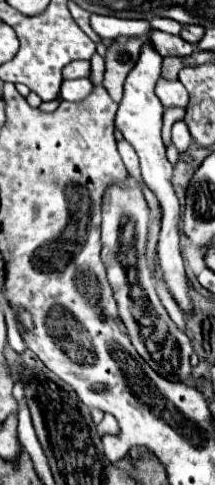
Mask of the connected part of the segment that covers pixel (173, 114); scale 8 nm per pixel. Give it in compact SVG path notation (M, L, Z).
M169 109L169 111L165 111L165 115L163 115L163 141L165 141L165 145L171 143L171 125L175 121L183 119L183 115L185 115L185 109Z

